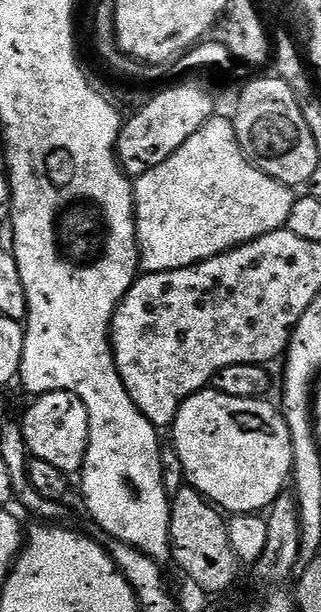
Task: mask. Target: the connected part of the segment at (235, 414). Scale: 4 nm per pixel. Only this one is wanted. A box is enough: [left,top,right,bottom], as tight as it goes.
[170,389,292,515]

